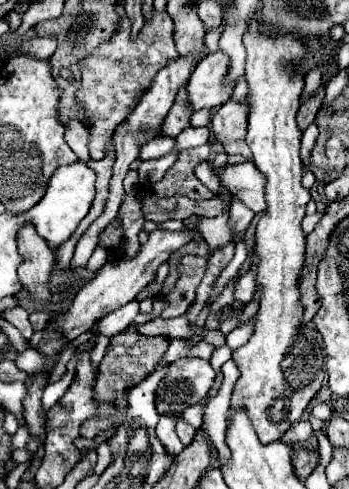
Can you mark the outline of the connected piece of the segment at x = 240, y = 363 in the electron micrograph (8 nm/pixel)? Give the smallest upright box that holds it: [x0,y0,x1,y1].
[231,16,325,444]

